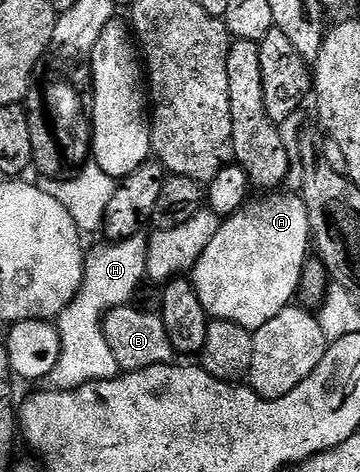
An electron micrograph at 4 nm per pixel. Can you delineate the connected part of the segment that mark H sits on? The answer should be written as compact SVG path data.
M142 233L124 242L107 242L96 250L88 249L83 259L83 283L77 296L61 311L57 329L61 340L61 356L49 379L52 390L75 390L90 382L118 378L121 371L113 348L105 340L103 319L111 310L128 305L135 289L147 278L147 243Z

